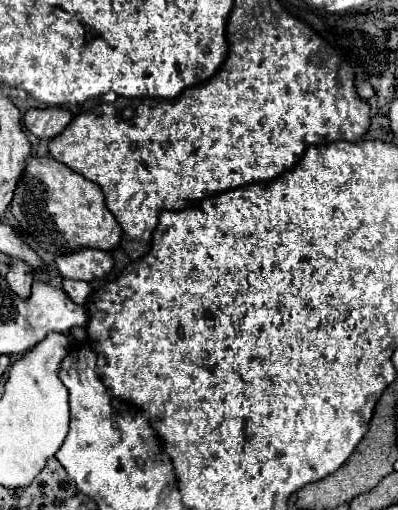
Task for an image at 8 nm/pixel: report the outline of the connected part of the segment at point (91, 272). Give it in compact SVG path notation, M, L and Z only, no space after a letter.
M77 248L71 254L55 258L57 272L71 280L95 280L109 274L113 268L113 258L109 252L97 248Z

